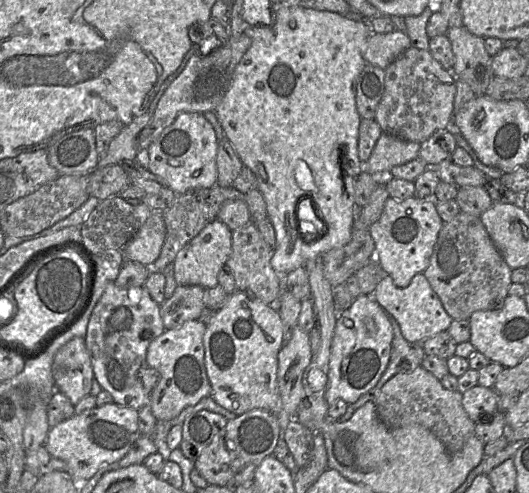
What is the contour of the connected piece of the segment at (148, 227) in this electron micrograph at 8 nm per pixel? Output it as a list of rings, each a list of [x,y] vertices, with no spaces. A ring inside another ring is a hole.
[[[152,210],[152,214],[123,248],[126,260],[152,266],[161,253],[166,236],[163,210]]]

